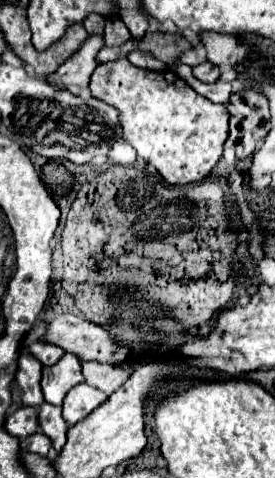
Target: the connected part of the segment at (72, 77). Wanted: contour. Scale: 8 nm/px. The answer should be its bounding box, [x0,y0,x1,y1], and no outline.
[50,37,104,89]

